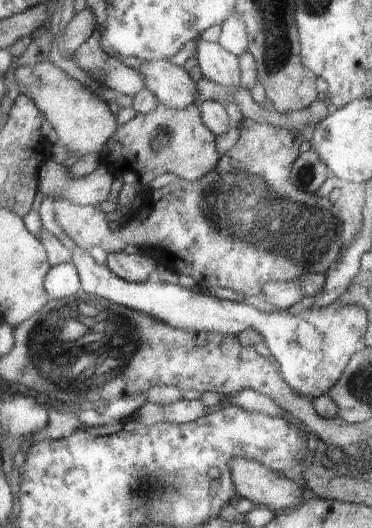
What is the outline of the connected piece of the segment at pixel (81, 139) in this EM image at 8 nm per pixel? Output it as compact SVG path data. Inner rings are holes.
M50 61L18 67L17 81L22 93L35 100L43 116L57 132L58 142L67 146L73 155L82 158L90 152L100 154L119 130L117 114L110 110L110 106L88 86Z

